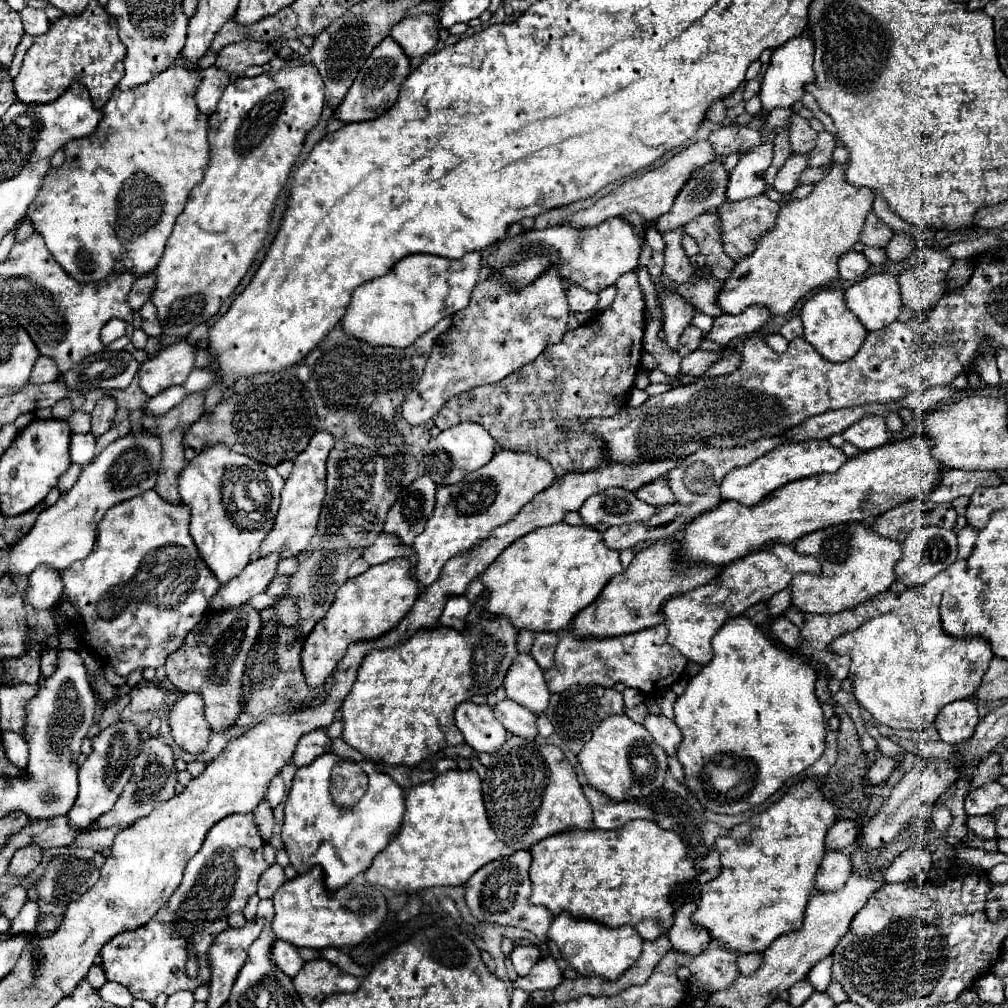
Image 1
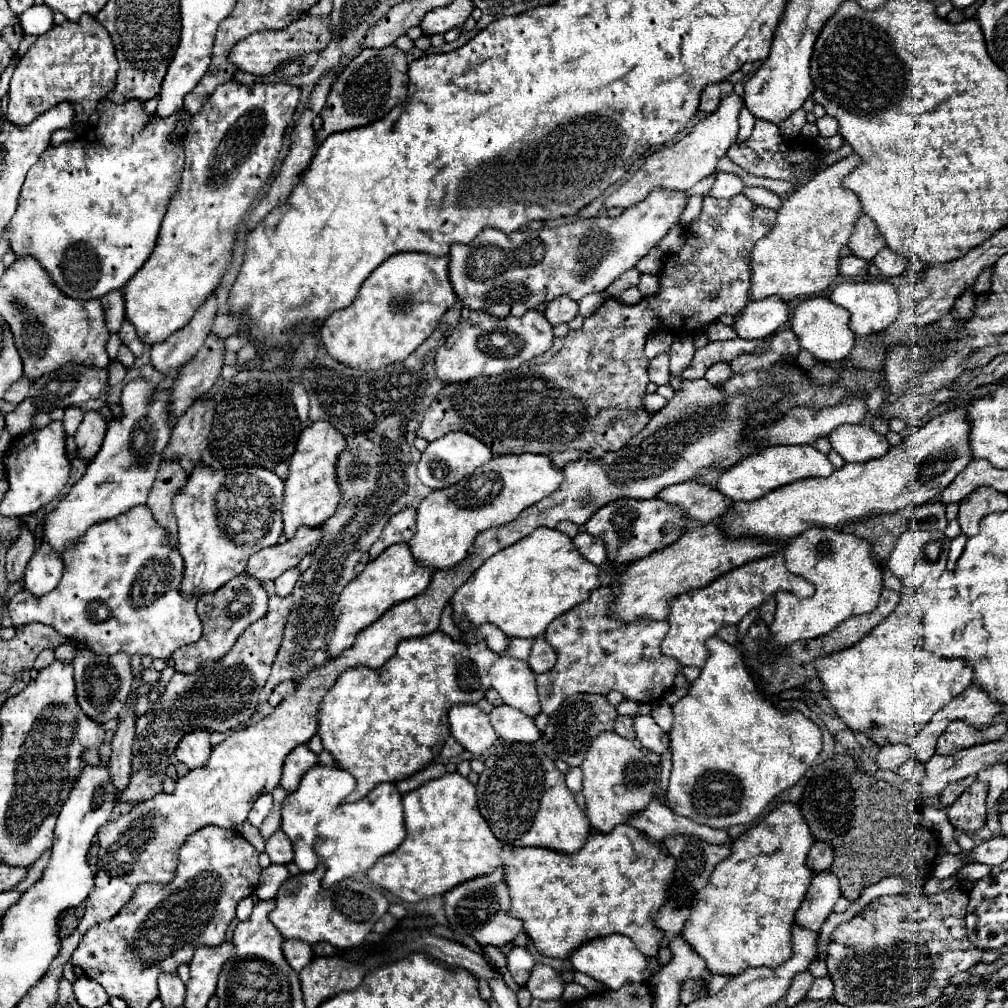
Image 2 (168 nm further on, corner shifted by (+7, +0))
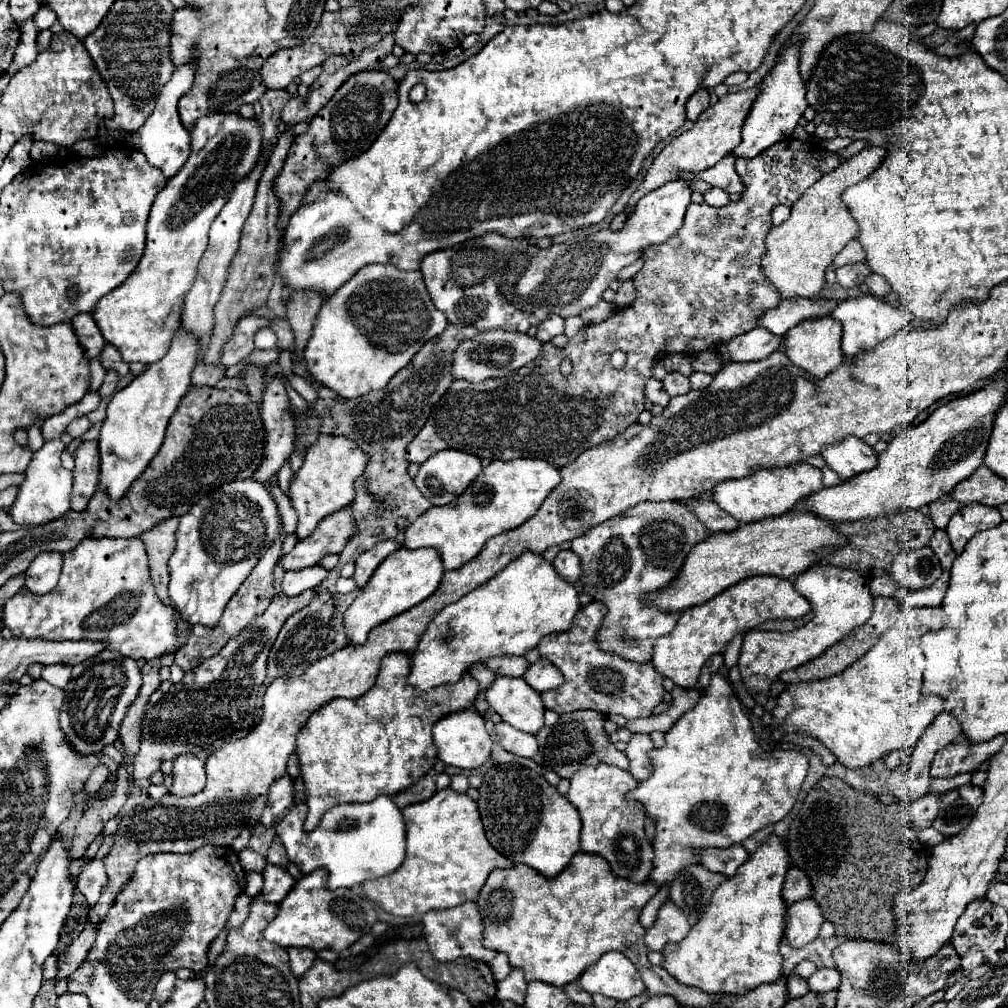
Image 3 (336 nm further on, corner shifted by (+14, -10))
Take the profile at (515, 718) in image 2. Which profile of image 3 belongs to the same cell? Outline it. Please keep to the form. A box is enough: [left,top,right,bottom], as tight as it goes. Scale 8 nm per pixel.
[495,722,537,758]

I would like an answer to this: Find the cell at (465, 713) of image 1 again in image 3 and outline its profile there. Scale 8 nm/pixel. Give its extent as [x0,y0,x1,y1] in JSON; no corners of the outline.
[433,708,491,770]

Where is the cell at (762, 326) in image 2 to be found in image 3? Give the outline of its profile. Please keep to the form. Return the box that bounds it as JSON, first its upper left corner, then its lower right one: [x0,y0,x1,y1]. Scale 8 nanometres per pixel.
[759,298,837,336]

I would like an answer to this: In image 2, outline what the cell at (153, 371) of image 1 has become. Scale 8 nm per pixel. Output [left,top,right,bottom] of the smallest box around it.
[152,294,216,374]

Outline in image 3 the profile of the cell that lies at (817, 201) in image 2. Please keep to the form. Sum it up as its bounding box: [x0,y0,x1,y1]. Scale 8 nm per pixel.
[763,146,885,298]

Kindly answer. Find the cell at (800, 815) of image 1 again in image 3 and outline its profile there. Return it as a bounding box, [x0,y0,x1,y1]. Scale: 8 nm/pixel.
[661,836,789,994]

